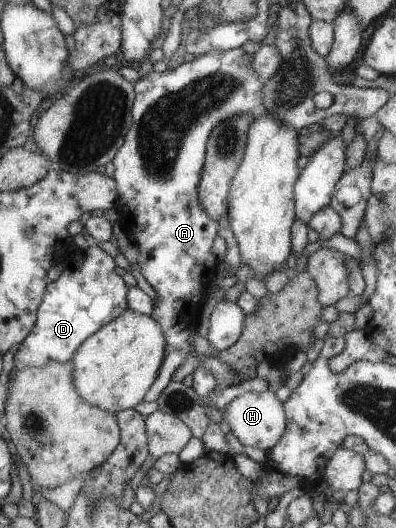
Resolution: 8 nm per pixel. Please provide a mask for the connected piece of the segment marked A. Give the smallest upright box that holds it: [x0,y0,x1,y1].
[111,47,264,402]

